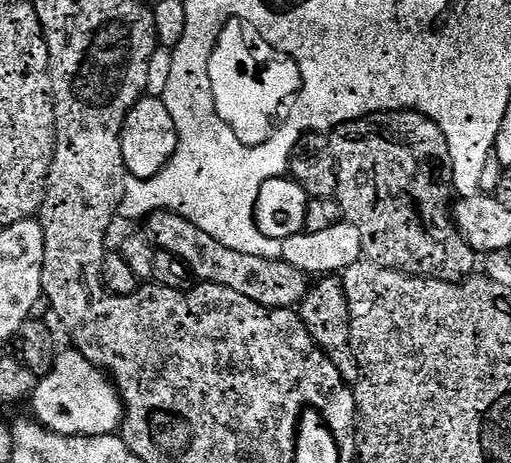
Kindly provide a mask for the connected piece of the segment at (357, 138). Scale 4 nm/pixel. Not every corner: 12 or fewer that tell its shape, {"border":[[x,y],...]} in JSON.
{"border":[[418,112],[306,134],[289,172],[373,264],[452,284],[447,138]]}

